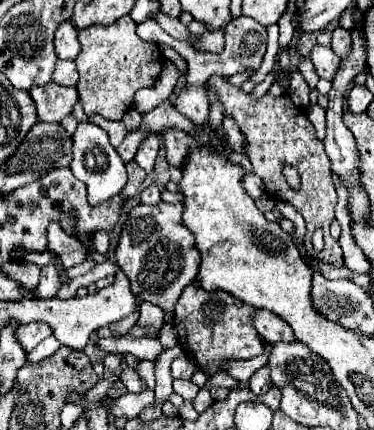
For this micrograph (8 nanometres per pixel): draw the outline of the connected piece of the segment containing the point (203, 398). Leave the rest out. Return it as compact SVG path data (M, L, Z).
M200 389L198 395L196 395L196 399L194 399L196 411L198 411L198 413L204 413L212 403L214 403L214 401L212 401L212 397L210 397L210 391L208 391L208 389Z

